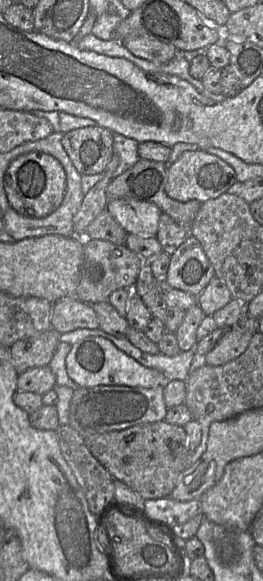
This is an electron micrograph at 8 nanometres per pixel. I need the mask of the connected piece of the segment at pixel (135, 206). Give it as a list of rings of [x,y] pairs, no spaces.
[[[119,198],[108,200],[106,211],[128,234],[156,237],[162,211],[155,204]]]

